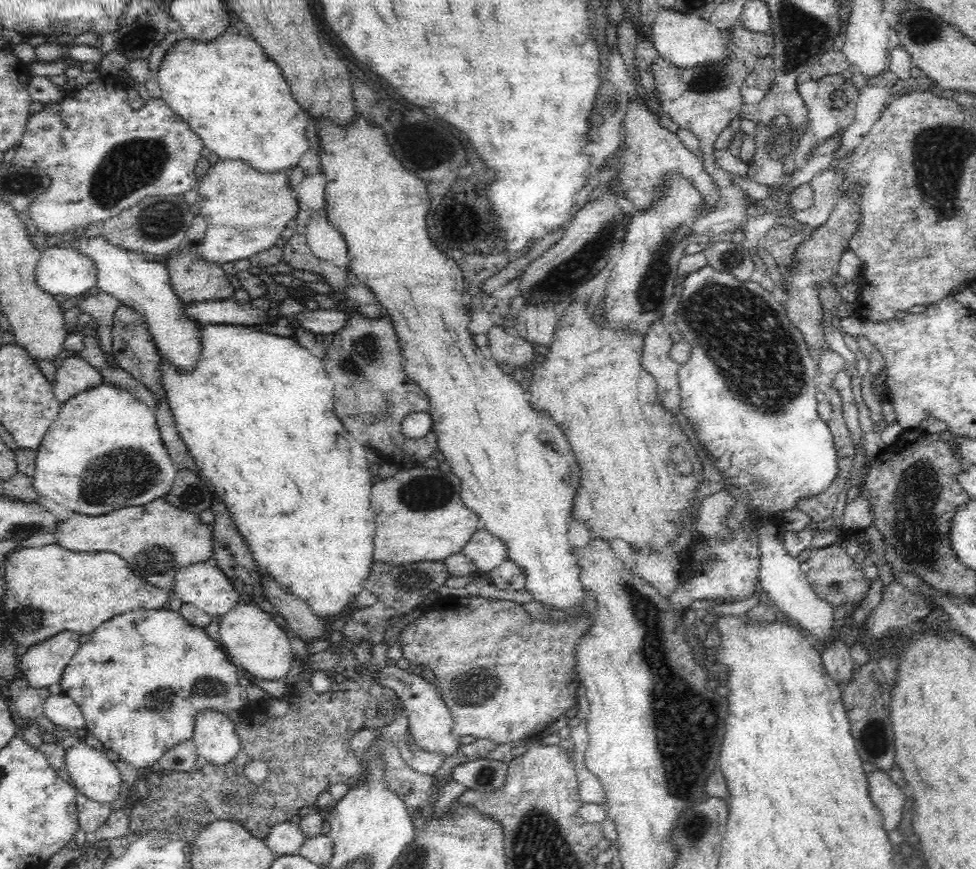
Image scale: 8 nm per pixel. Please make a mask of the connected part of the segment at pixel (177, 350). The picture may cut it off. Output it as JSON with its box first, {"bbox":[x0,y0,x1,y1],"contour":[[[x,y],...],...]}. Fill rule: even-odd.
{"bbox":[72,237,201,370],"contour":[[[100,237],[82,238],[72,242],[79,254],[89,256],[95,264],[98,290],[117,298],[122,305],[134,309],[142,315],[148,332],[156,346],[158,356],[164,357],[176,369],[190,370],[199,360],[199,329],[201,324],[187,316],[185,306],[175,294],[170,284],[170,273],[166,266],[158,261],[146,262],[139,252],[132,252],[106,242]]]}

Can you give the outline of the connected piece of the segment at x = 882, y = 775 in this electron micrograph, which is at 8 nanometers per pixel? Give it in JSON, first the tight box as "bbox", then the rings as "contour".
{"bbox":[867,768,906,832],"contour":[[[881,768],[867,774],[868,790],[874,806],[883,818],[883,827],[887,832],[896,830],[902,820],[906,794],[892,782],[890,775]]]}

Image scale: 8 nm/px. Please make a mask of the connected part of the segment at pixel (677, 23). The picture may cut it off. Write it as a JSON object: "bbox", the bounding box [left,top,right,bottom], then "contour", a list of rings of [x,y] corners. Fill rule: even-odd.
{"bbox":[650,8,730,69],"contour":[[[662,8],[656,16],[650,40],[662,59],[676,68],[685,69],[722,60],[727,53],[726,43],[730,42],[727,35],[723,35],[709,20],[705,21],[702,17],[667,8]]]}

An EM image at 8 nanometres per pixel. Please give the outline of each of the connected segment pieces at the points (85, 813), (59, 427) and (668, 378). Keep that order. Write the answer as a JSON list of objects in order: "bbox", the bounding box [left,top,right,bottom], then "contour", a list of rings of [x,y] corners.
[{"bbox":[77,793,112,842],"contour":[[[82,793],[77,794],[77,821],[87,840],[97,842],[96,831],[108,820],[112,808],[110,803],[94,802]]]},{"bbox":[32,382,179,516],"contour":[[[104,382],[70,397],[35,451],[32,484],[38,496],[88,516],[105,515],[119,508],[142,506],[164,498],[179,471],[161,439],[155,412],[132,394]]]},{"bbox":[642,319,679,416],"contour":[[[660,319],[655,320],[643,335],[642,368],[652,375],[657,384],[659,399],[664,409],[674,416],[679,413],[679,364],[671,359],[673,336],[664,329]]]}]

